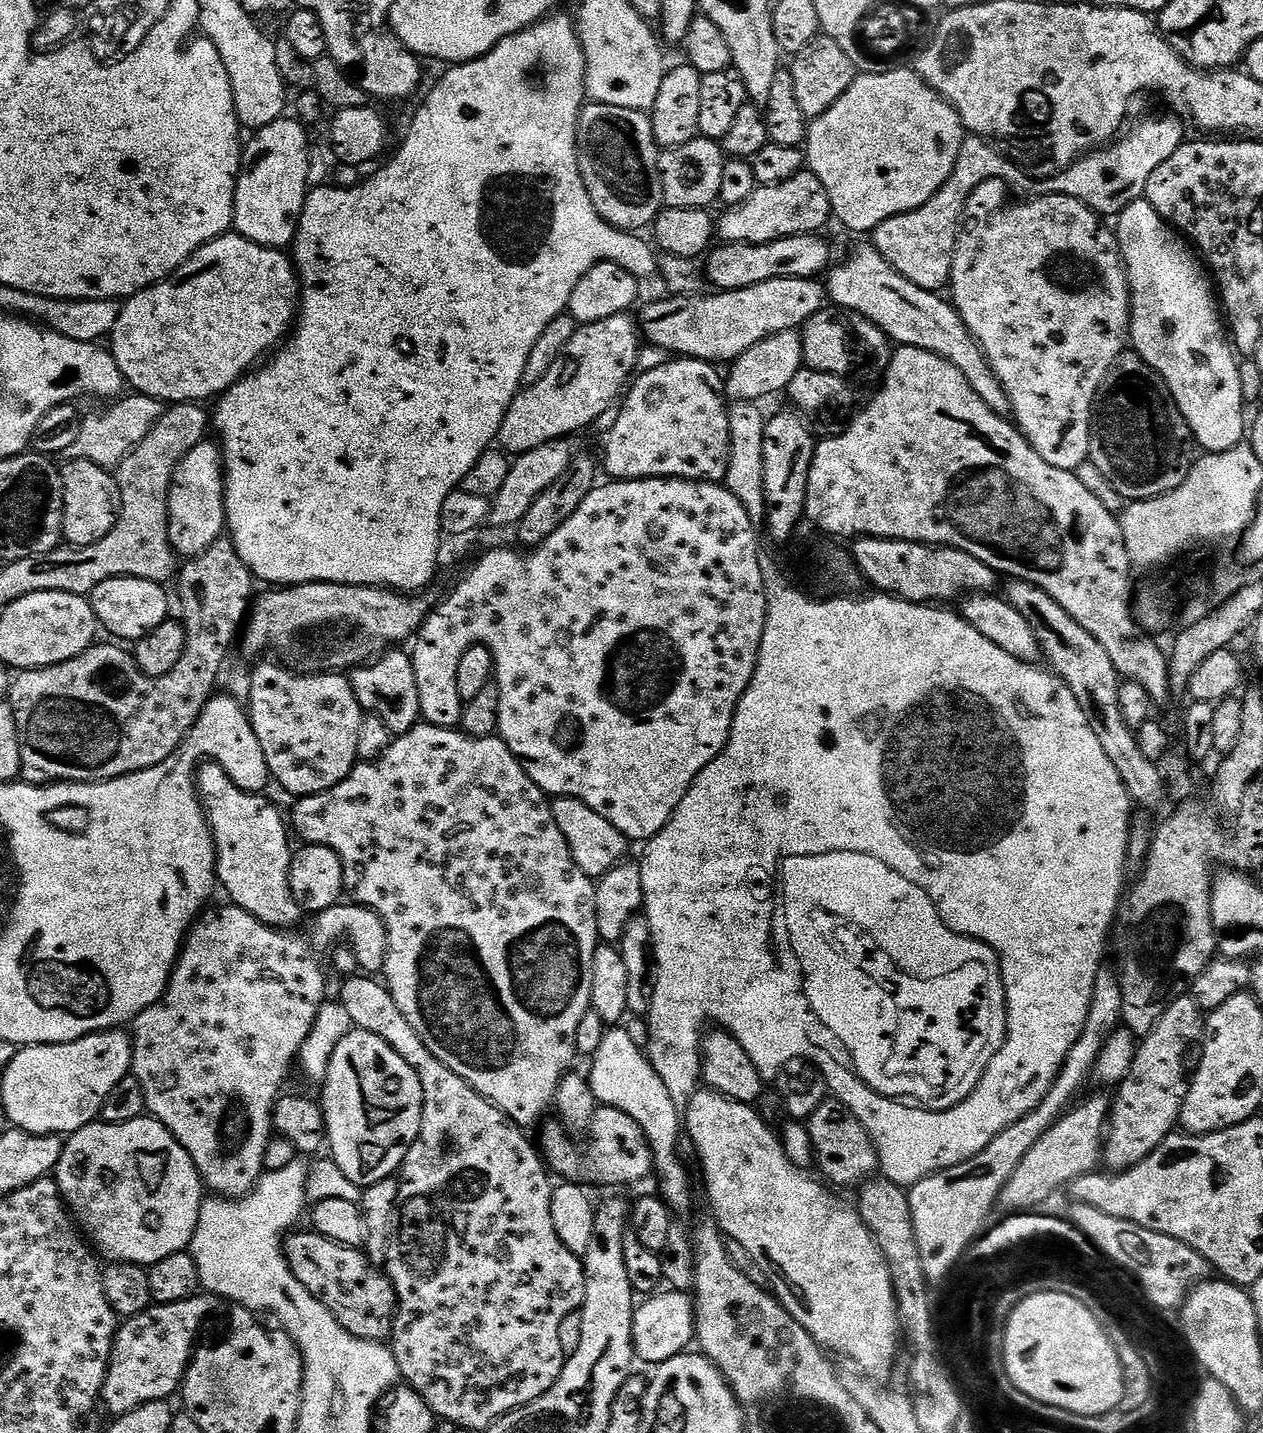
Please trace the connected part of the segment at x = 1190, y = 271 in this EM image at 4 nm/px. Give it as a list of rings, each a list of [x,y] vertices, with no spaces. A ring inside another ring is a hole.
[[[1141,198],[1130,202],[1130,206],[1120,212],[1118,223],[1120,225],[1115,225],[1114,231],[1124,268],[1128,272],[1128,288],[1132,291],[1130,344],[1135,355],[1145,360],[1164,379],[1173,402],[1190,426],[1197,445],[1205,453],[1215,454],[1238,447],[1246,436],[1240,360],[1225,335],[1226,324],[1205,265],[1198,259],[1197,253],[1190,250],[1189,241],[1172,225],[1165,224],[1148,200]]]

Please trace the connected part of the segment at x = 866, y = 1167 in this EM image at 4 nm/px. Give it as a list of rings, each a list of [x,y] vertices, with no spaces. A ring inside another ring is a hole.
[[[824,1100],[822,1106],[814,1110],[814,1114],[806,1122],[806,1127],[808,1137],[812,1139],[815,1167],[818,1166],[824,1171],[823,1179],[829,1185],[837,1184],[840,1188],[855,1189],[877,1175],[876,1144],[862,1126],[862,1122],[858,1122],[855,1114],[841,1100]]]

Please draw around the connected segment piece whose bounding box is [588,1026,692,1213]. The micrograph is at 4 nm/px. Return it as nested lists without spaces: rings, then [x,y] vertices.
[[[614,1026],[605,1031],[602,1043],[590,1062],[589,1084],[601,1105],[622,1110],[638,1122],[652,1148],[653,1173],[660,1182],[658,1192],[661,1199],[677,1213],[688,1212],[692,1208],[692,1176],[677,1152],[680,1136],[682,1140],[680,1106],[672,1099],[669,1084],[658,1076],[647,1053],[623,1028]]]

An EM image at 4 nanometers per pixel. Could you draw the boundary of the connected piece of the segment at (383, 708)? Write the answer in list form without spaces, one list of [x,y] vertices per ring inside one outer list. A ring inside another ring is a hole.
[[[389,650],[383,656],[351,669],[350,679],[354,698],[358,698],[365,713],[382,718],[394,734],[408,732],[421,723],[420,703],[418,702],[418,682],[414,674],[411,655],[404,650]]]

